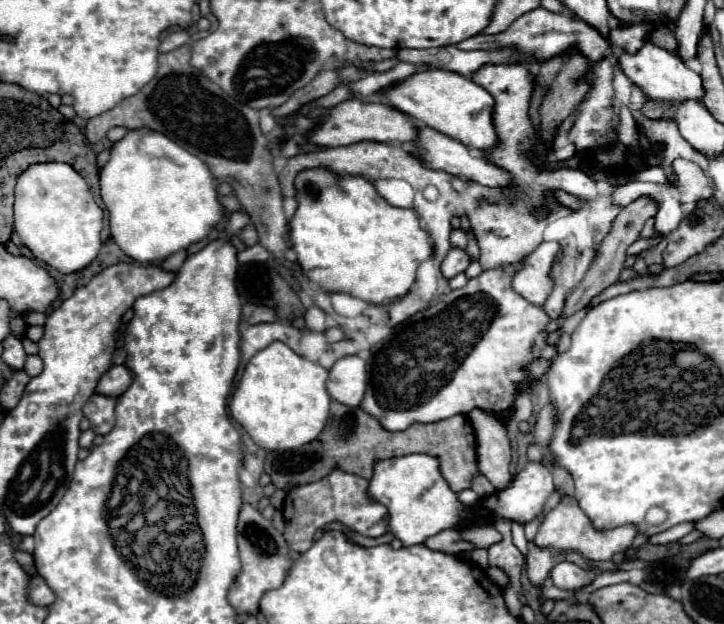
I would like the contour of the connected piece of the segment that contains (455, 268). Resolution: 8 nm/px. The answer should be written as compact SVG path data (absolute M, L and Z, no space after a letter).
M451 249L441 263L441 273L443 273L445 279L451 279L457 273L463 273L469 267L469 263L471 261L469 261L469 257L463 249Z

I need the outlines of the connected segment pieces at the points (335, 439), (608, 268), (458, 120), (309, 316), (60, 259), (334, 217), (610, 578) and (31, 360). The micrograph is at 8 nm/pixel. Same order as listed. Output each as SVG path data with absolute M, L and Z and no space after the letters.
M331 401L331 419L329 419L327 427L323 429L323 433L315 441L311 441L311 443L307 443L307 445L303 445L303 447L299 447L295 451L271 451L271 453L267 453L267 457L265 457L265 473L269 473L269 477L271 477L271 481L273 481L273 485L277 489L289 491L291 487L319 481L333 467L339 467L339 469L343 469L347 473L355 473L355 475L361 475L365 479L371 479L373 463L375 461L389 459L389 457L399 457L399 455L411 455L411 453L427 453L427 455L437 457L439 459L441 475L445 477L445 481L449 483L449 487L455 493L463 491L463 489L469 489L471 479L479 473L477 459L475 459L475 433L473 433L473 427L471 427L471 423L469 423L469 419L465 415L455 415L455 417L441 419L441 421L427 423L427 425L425 423L415 423L415 425L411 425L405 431L391 433L391 431L383 429L379 425L379 421L369 417L363 409L347 407L347 405L341 405L337 401Z
M639 197L639 199L631 201L627 207L623 207L623 209L619 211L619 215L615 217L615 221L613 221L613 225L611 225L611 231L605 235L605 239L603 239L601 245L599 245L599 253L597 253L595 261L591 263L591 269L585 273L585 277L579 281L579 285L577 285L573 291L567 293L565 307L563 307L563 313L561 313L563 319L567 319L567 317L571 317L573 313L581 311L597 293L601 293L601 291L607 289L609 285L617 283L619 273L621 273L623 263L625 263L625 251L627 251L627 247L629 247L633 241L637 241L639 231L643 229L645 221L647 221L649 217L655 217L655 213L657 213L657 205L655 205L651 199L647 199L647 197Z
M425 69L409 75L407 79L393 83L381 91L387 103L409 115L415 123L433 127L469 147L489 149L495 145L495 129L493 129L493 97L477 83L459 73L443 71L443 69Z
M309 307L305 313L305 325L309 331L323 333L325 331L325 313L319 307Z
M67 163L31 165L15 185L15 231L37 261L61 273L87 267L101 249L103 211L95 203L85 179Z
M325 167L303 169L295 177L295 199L297 211L289 219L289 241L297 253L297 263L311 281L319 283L331 293L349 293L375 305L381 305L387 299L403 297L415 283L419 263L425 261L433 251L427 231L419 227L417 213L413 209L389 205L365 177L339 177Z
M607 571L607 573L601 573L591 585L587 585L577 597L585 599L593 589L599 589L603 585L615 585L615 583L621 583L621 581L629 581L629 573L627 571Z
M29 355L27 361L25 361L25 373L27 373L29 377L35 377L35 375L39 375L41 371L43 371L43 361L41 361L37 355Z

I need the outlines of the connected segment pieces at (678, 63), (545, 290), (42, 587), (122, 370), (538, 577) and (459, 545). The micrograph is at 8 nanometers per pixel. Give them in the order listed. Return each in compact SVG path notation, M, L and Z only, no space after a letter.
M645 41L637 53L621 51L619 53L619 67L651 99L667 99L667 101L695 99L695 101L699 101L705 93L699 73L691 71L677 55L653 45L651 41Z
M545 241L535 251L523 257L513 275L513 289L533 305L543 305L551 293L551 265L555 263L559 253L557 241Z
M33 577L33 581L27 587L27 597L35 605L51 605L53 603L53 593L49 593L49 587L41 577Z
M125 365L111 367L111 369L101 377L101 381L97 383L95 393L107 395L107 397L119 397L119 395L129 387L129 381L133 381L133 375L131 375L131 371L129 371Z
M529 543L529 555L527 555L527 577L531 585L545 587L549 583L549 573L555 567L555 559L551 549L539 549L533 543Z
M445 529L445 531L439 531L437 535L429 537L425 541L425 547L433 549L433 551L441 551L441 553L447 553L447 555L457 555L457 553L463 553L463 551L471 551L473 545L463 541L461 535L455 531L455 529Z

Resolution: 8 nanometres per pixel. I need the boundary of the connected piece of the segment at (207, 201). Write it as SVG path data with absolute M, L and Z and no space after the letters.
M151 129L129 131L111 147L111 159L101 171L101 199L109 209L109 227L113 241L125 255L139 263L163 261L169 255L187 249L191 243L205 239L225 215L209 167L163 133Z

